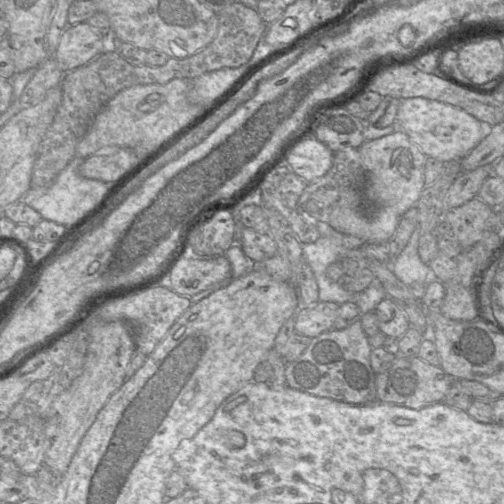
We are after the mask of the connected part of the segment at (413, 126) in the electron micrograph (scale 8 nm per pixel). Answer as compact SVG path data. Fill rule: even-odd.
M422 97L400 101L396 125L397 129L404 132L426 157L435 158L443 163L462 160L490 133L492 128L460 108Z

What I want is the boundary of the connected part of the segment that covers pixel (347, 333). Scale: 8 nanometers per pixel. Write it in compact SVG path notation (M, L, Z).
M360 320L345 329L331 329L311 338L300 357L286 363L286 385L314 396L349 404L372 403L377 400L376 373L370 363L372 349Z

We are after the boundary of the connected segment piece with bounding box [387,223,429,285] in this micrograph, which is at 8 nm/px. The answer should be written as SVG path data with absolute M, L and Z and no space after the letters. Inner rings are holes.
M418 223L404 250L394 260L387 262L395 276L406 285L414 282L424 283L429 271L429 265L425 264L419 256L420 235Z

